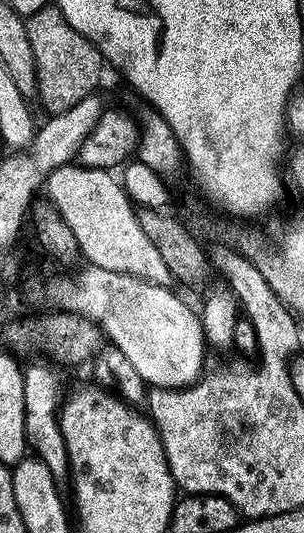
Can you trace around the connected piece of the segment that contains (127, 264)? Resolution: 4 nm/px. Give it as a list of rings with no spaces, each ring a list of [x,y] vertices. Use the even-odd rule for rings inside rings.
[[[81,165],[58,167],[46,179],[45,198],[54,204],[54,208],[64,217],[68,229],[78,242],[81,258],[91,267],[108,269],[112,273],[124,273],[161,287],[170,287],[172,280],[168,265],[160,257],[156,245],[148,241],[144,229],[140,229],[138,211],[125,186],[113,179],[109,170],[85,168]],[[150,255],[150,263],[146,263]],[[138,259],[138,263],[134,263]],[[138,267],[138,271],[134,271]]]

